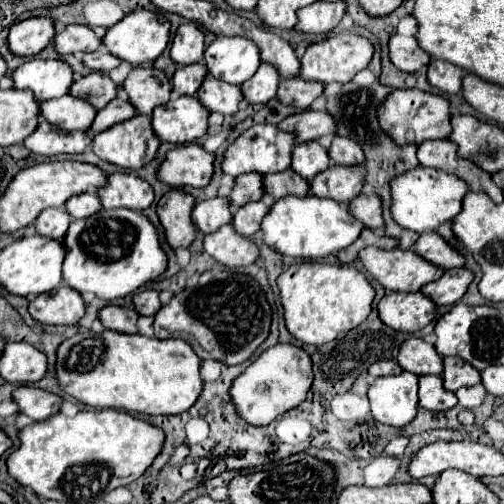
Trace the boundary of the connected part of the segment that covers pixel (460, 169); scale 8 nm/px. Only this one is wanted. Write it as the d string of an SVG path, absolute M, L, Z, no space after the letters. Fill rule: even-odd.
M441 139L441 141L425 141L419 145L417 149L417 159L421 165L425 167L433 167L433 169L443 169L449 171L469 183L479 183L481 189L495 201L501 203L503 199L503 189L497 187L491 179L489 173L481 171L475 163L469 163L467 159L461 159L457 155L457 145L449 139Z

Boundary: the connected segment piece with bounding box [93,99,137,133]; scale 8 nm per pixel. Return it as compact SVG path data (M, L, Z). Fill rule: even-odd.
M113 99L107 103L107 107L103 107L95 121L93 121L93 133L99 133L99 131L105 131L121 121L127 121L135 115L135 107L129 103L129 101L123 101L123 99Z

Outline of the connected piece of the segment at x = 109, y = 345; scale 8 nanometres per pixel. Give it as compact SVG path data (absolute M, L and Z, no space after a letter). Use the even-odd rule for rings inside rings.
M89 329L65 339L57 349L57 379L61 389L81 403L97 409L125 409L147 415L177 415L193 407L197 401L203 381L201 381L201 359L185 339L157 339L139 333L127 335L117 331L93 333Z

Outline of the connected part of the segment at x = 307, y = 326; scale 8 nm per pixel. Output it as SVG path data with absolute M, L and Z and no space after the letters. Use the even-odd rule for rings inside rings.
M303 261L285 269L277 279L281 303L285 309L285 325L289 333L311 345L333 341L339 333L361 325L373 305L375 289L361 271L347 265L329 265L319 261Z

